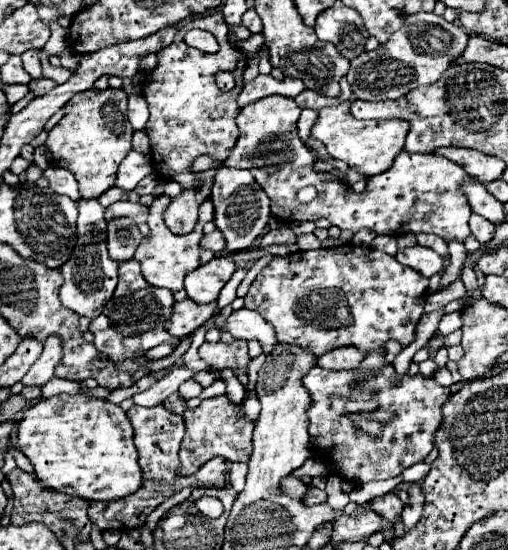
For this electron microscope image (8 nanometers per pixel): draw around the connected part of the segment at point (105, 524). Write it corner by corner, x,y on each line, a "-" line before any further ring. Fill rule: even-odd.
132,405
130,411
126,413
132,427
134,427
134,445
138,449
140,455
140,467
144,473
144,481
142,487
134,493
128,495
126,499
118,499
114,503
90,503
88,507
88,515
90,521
94,525
98,525
102,531
126,531
126,529
138,529
146,523
146,517
160,505
164,503
168,497
172,497
174,493
182,491
184,487
200,487
202,483
210,481
212,487
222,489
226,485
226,471
228,471
228,461
222,457
214,457
210,463
206,463
200,471
196,471
190,477
180,477
174,473
174,451
176,449
176,467
178,467
178,447
182,443
186,425
182,415
176,415
168,409
164,409
162,405
156,407
138,407

